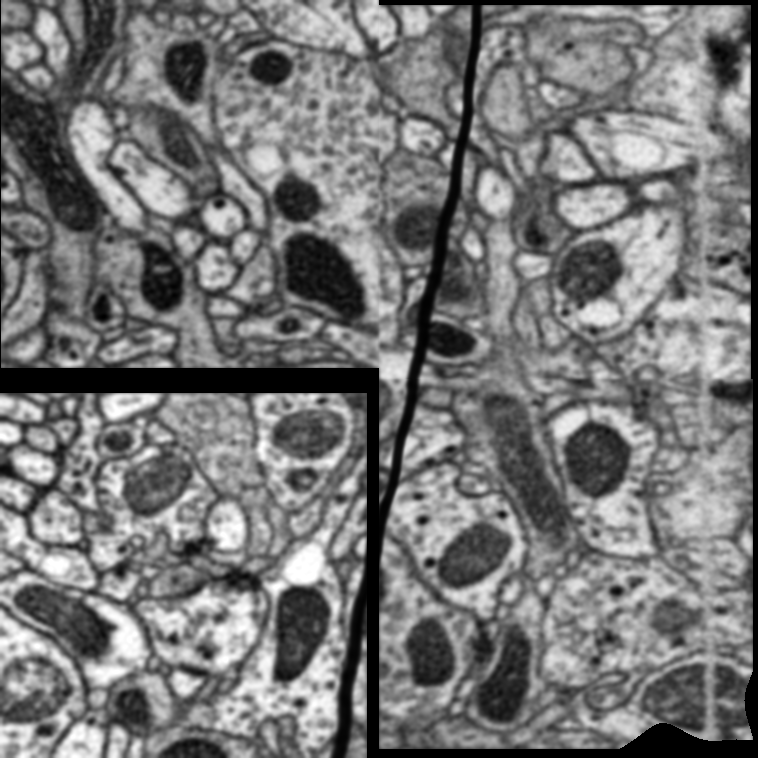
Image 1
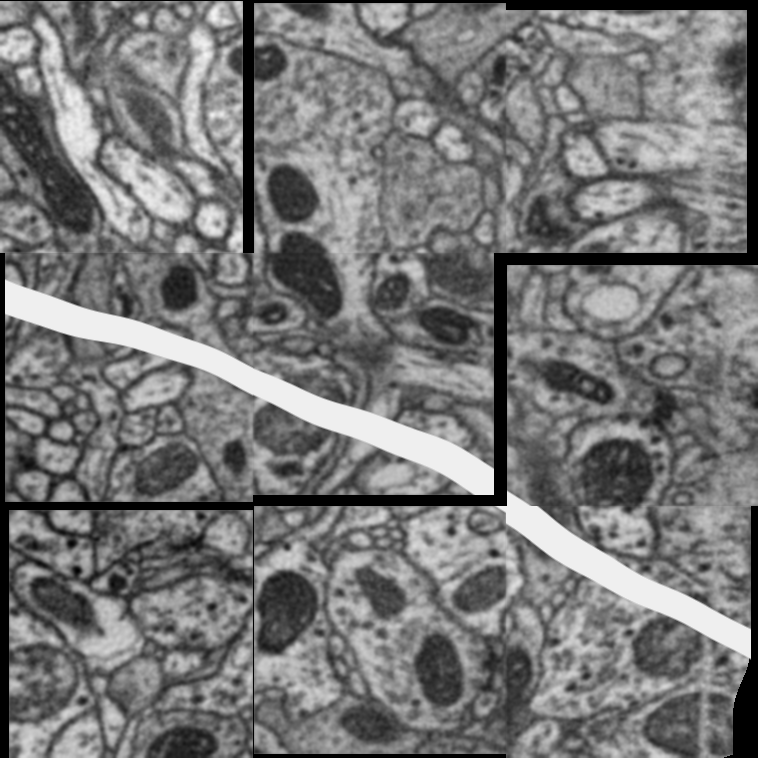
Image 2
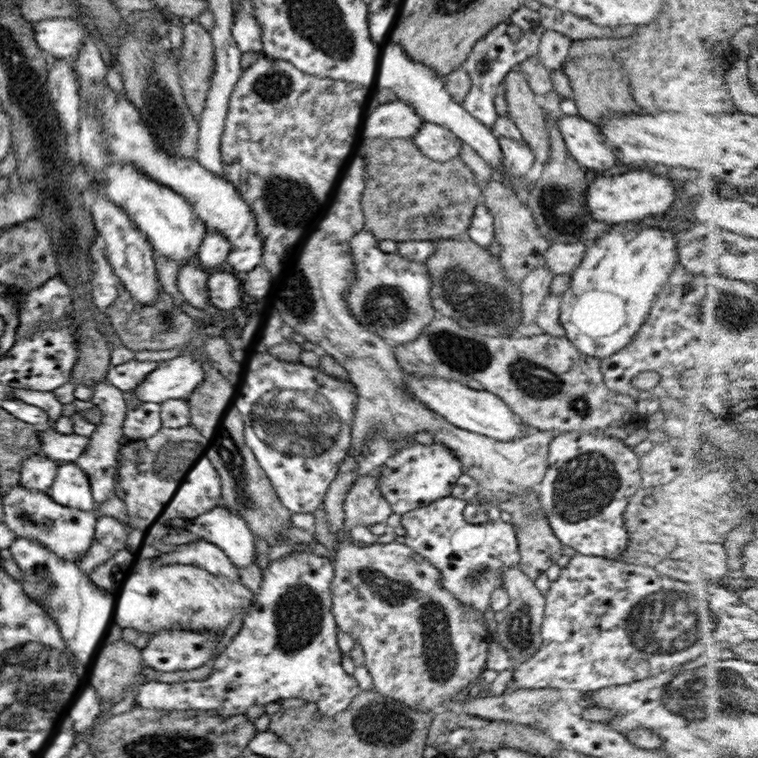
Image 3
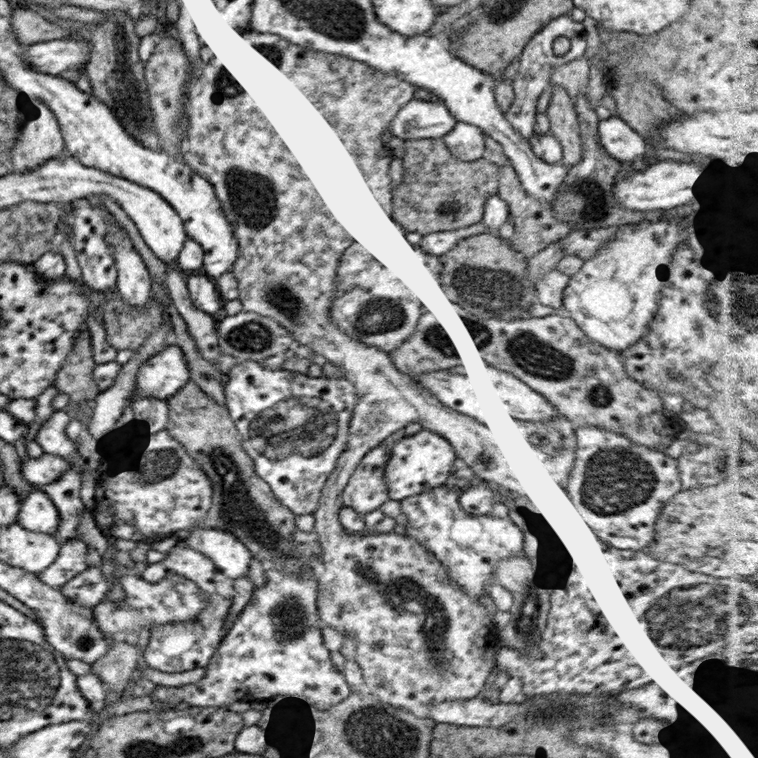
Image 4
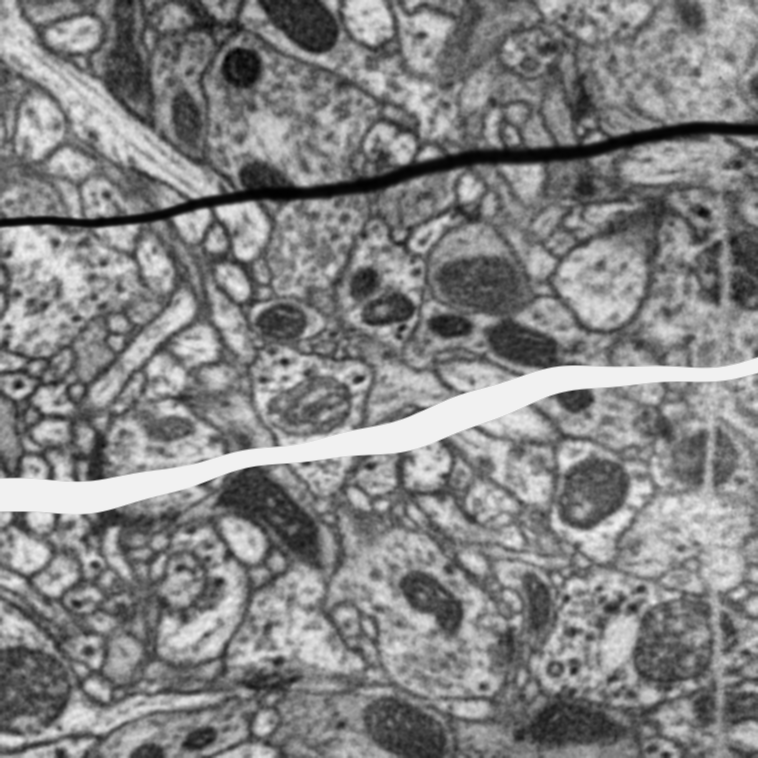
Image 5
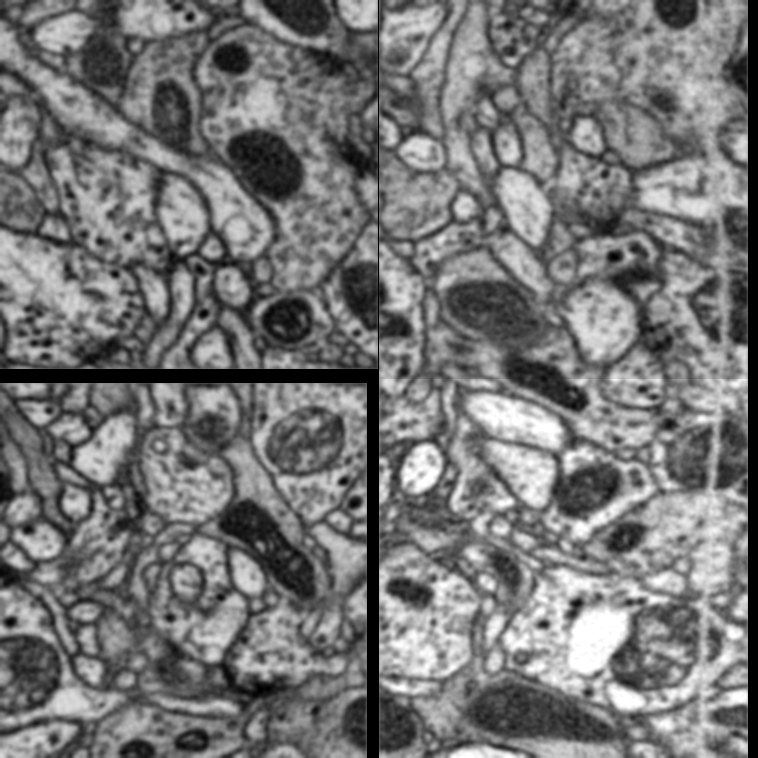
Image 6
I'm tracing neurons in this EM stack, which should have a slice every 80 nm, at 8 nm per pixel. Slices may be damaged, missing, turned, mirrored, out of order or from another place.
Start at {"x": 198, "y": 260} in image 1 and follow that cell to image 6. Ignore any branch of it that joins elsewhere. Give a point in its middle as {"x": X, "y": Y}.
{"x": 233, "y": 288}

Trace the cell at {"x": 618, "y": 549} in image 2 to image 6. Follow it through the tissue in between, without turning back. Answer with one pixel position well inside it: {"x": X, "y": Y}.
{"x": 596, "y": 490}

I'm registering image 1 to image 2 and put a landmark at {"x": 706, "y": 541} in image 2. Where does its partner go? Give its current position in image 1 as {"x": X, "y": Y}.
{"x": 695, "y": 539}

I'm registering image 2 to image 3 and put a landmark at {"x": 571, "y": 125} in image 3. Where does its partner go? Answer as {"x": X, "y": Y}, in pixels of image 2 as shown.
{"x": 574, "y": 137}

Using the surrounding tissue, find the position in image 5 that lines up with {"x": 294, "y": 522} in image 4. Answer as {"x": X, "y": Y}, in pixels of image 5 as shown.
{"x": 311, "y": 500}

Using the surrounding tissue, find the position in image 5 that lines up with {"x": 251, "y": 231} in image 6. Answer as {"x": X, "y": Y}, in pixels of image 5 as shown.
{"x": 254, "y": 232}

